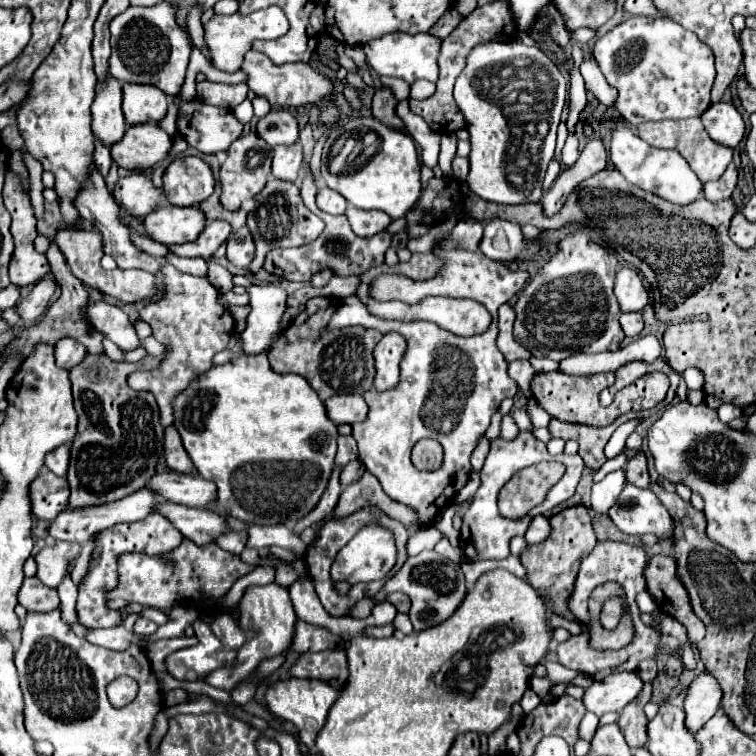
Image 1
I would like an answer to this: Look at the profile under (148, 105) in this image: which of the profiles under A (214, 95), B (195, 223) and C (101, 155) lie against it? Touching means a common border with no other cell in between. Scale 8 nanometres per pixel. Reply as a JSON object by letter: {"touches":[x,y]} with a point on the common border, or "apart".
{"A":"apart","B":"apart","C":"apart"}

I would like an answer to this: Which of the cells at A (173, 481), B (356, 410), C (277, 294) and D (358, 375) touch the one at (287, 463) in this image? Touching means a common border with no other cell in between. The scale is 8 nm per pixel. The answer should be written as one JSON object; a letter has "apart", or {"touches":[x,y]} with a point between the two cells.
{"A":{"touches":[208,480]},"B":{"touches":[327,414]},"C":{"touches":[256,353]},"D":{"touches":[293,373]}}

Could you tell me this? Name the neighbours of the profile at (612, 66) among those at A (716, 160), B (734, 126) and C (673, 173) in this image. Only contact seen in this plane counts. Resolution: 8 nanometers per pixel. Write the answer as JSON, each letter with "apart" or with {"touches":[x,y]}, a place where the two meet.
{"A":{"touches":[668,118]},"B":{"touches":[705,110]},"C":{"touches":[625,122]}}

